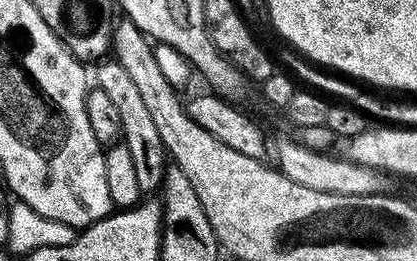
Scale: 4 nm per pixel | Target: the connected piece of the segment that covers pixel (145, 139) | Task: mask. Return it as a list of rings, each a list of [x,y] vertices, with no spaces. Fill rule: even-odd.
[[[106,58],[98,62],[96,67],[96,88],[103,90],[108,97],[111,97],[122,117],[121,134],[125,147],[131,149],[131,158],[135,165],[135,174],[139,181],[141,194],[145,197],[152,196],[162,186],[167,166],[167,152],[159,137],[159,129],[155,129],[155,121],[151,121],[151,113],[147,113],[147,105],[143,102],[143,96],[139,94],[135,81],[131,81],[131,73],[127,73],[127,69],[123,69],[123,65],[119,65],[116,58]]]

